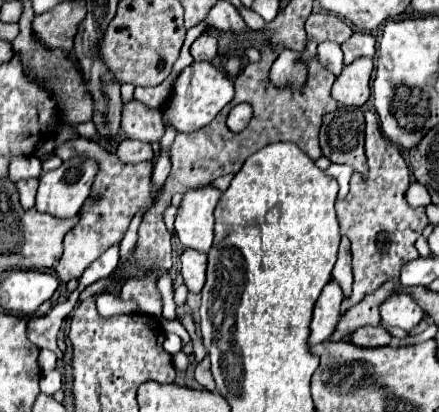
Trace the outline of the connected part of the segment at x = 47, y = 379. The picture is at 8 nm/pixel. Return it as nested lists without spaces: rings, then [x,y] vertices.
[[[58,369],[54,371],[48,371],[42,375],[40,379],[40,391],[46,393],[46,395],[54,395],[56,391],[60,391],[62,387],[62,373]]]

